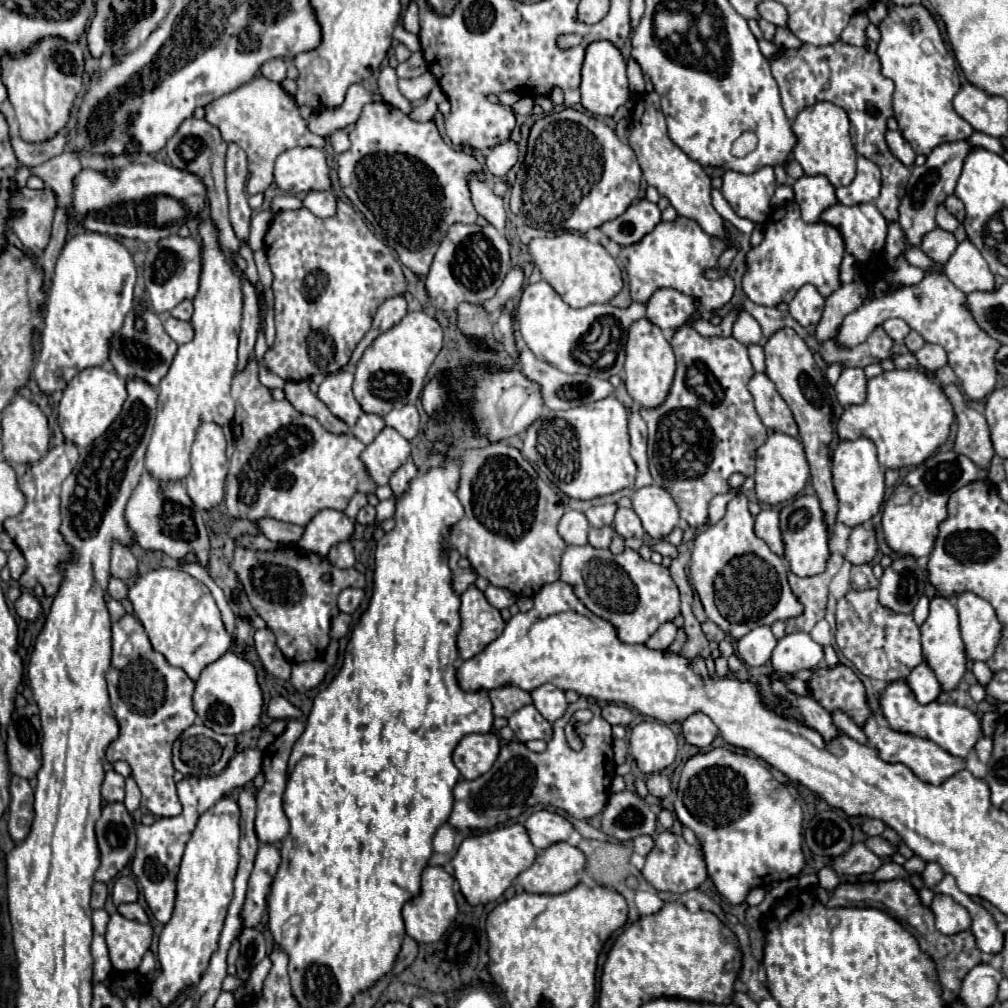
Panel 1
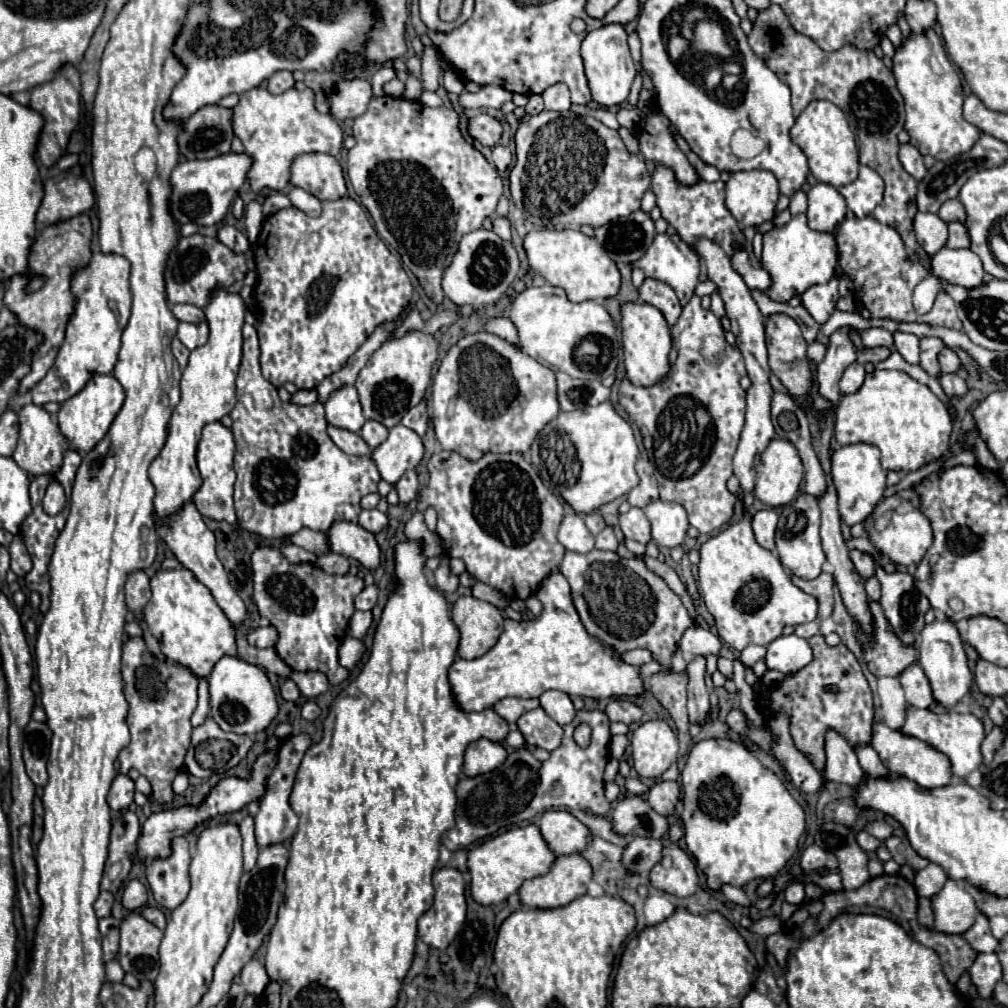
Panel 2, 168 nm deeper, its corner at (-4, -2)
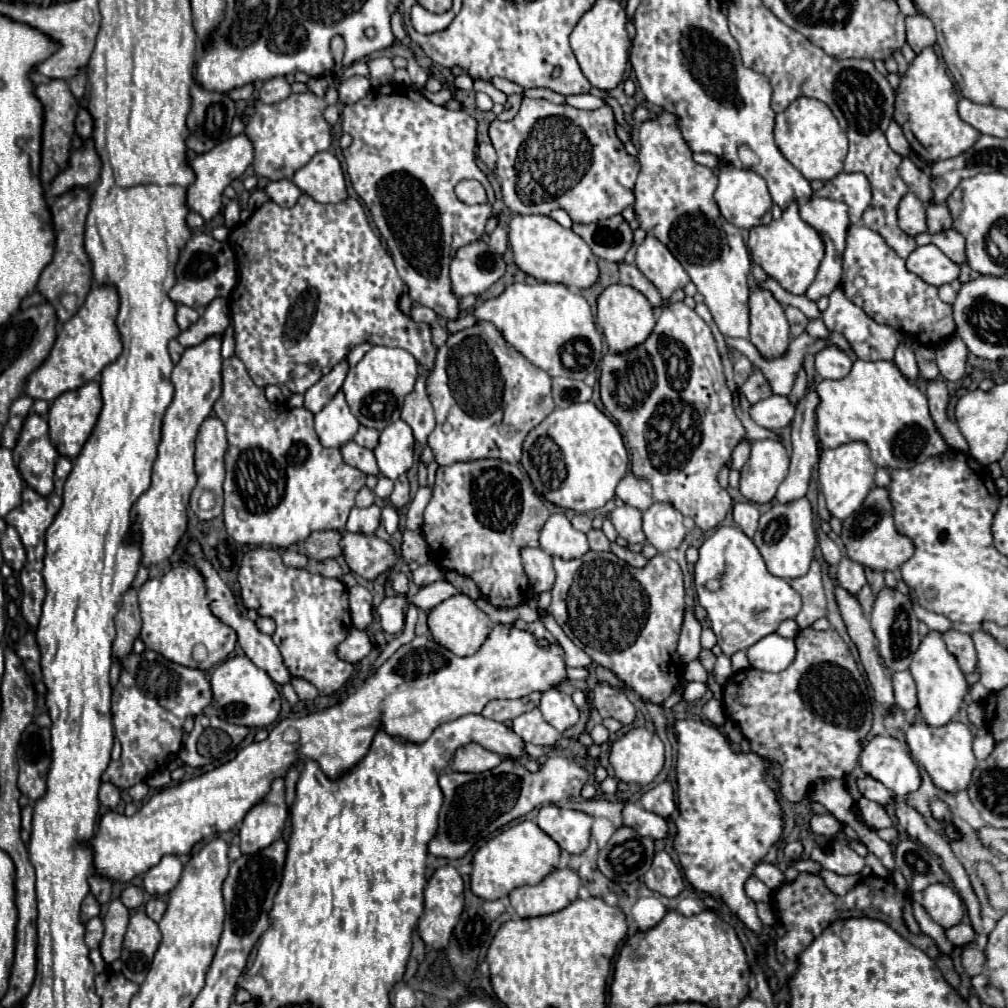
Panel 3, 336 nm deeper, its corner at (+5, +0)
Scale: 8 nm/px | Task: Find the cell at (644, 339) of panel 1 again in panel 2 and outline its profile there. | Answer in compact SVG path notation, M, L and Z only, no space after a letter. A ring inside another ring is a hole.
M626 303L622 305L622 345L624 345L624 365L628 379L636 387L652 387L668 375L668 355L672 351L672 337L664 315L648 303Z

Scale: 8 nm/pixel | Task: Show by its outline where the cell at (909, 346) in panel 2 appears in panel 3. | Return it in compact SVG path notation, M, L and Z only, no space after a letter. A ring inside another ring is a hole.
M899 345L897 349L897 355L895 355L895 365L899 367L899 371L909 379L909 381L915 381L919 377L919 367L917 367L917 361L915 361L915 355L909 347L905 345Z

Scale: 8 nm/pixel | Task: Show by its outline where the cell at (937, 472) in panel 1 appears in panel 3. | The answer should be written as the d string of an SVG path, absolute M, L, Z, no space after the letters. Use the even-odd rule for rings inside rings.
M875 487L867 495L863 505L851 517L843 519L839 537L845 545L847 559L851 559L863 567L869 567L873 571L895 571L913 555L911 539L899 535L895 529L893 509L891 509L891 503L887 497L887 489L879 489L879 487Z

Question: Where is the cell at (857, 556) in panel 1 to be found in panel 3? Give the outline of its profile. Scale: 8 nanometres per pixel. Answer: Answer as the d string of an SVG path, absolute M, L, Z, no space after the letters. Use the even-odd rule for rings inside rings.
M843 557L839 563L839 569L837 569L837 585L843 587L847 593L857 595L859 589L865 585L863 567L859 563L853 563L847 557Z

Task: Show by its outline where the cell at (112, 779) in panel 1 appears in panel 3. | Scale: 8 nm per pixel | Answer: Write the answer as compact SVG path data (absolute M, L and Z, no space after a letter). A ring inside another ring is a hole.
M101 783L101 789L99 789L99 801L109 807L109 809L115 809L117 803L121 799L121 791L113 785L113 783Z

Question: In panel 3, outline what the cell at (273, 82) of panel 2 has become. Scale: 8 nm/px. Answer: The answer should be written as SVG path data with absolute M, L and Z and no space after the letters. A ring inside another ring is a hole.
M275 77L265 81L265 85L259 91L261 103L279 103L291 95L291 85L285 81L285 77Z

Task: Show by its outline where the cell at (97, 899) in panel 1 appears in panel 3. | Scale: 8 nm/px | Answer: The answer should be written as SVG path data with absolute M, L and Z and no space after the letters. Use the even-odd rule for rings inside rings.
M89 893L89 895L83 899L83 903L81 903L81 921L87 923L91 917L97 917L97 915L99 915L99 903L97 903L97 899Z

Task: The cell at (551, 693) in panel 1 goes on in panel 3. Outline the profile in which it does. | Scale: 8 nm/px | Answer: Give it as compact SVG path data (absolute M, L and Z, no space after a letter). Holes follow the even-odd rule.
M559 689L545 691L539 709L543 713L543 719L559 731L569 729L579 721L579 709L575 707L573 699Z

